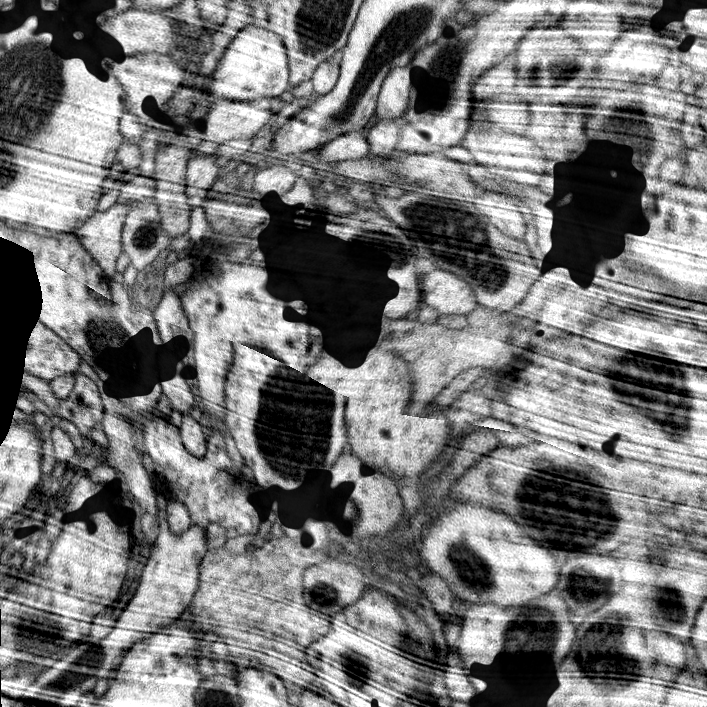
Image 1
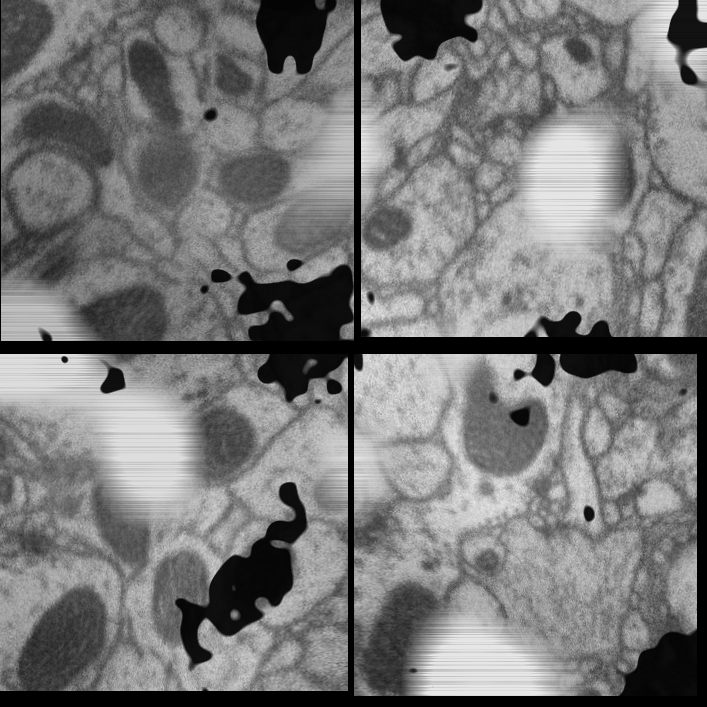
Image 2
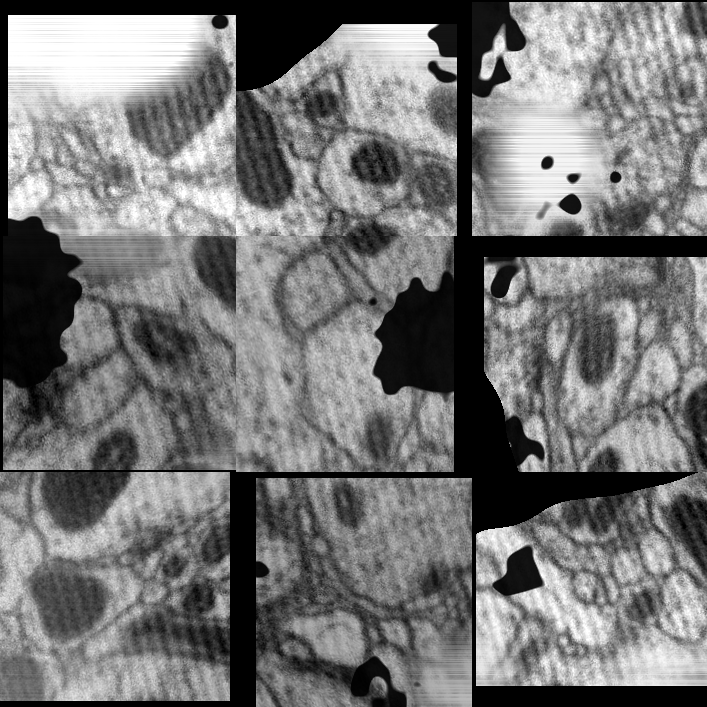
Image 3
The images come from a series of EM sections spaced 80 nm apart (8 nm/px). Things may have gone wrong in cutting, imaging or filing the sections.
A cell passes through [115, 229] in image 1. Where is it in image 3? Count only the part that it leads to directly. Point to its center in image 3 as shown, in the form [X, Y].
[656, 376]

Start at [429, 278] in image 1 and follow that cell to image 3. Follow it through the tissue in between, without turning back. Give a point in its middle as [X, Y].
[27, 195]

